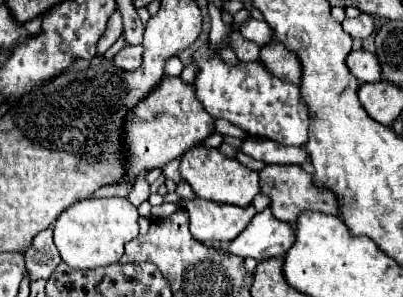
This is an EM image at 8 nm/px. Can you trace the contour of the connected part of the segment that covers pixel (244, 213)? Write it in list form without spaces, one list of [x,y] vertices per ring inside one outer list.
[[[177,193],[169,195],[169,201],[181,203],[191,219],[191,233],[197,241],[233,241],[257,213],[253,205],[237,207],[215,203],[207,199],[181,199]]]

